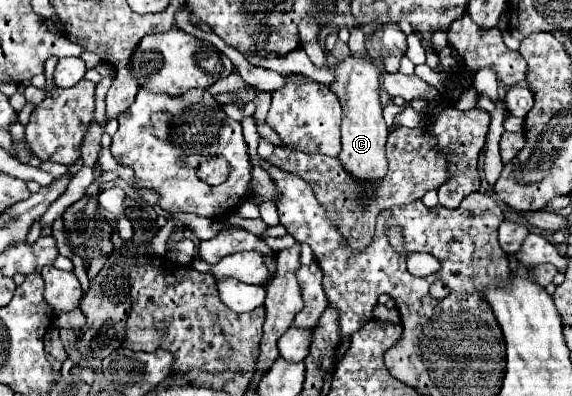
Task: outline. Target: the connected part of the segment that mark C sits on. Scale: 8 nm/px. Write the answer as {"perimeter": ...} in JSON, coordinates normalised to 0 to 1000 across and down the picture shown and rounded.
{"perimeter":[[[607,139],[596,149],[596,164],[579,174],[586,184],[586,210],[575,215],[579,230],[596,255],[600,270],[600,311],[596,311],[596,386],[593,407],[600,427],[610,432],[621,452],[635,457],[663,457],[677,437],[677,396],[673,396],[673,356],[680,326],[670,306],[670,265],[663,255],[663,215],[666,215],[666,179],[645,144],[621,144]]]}

